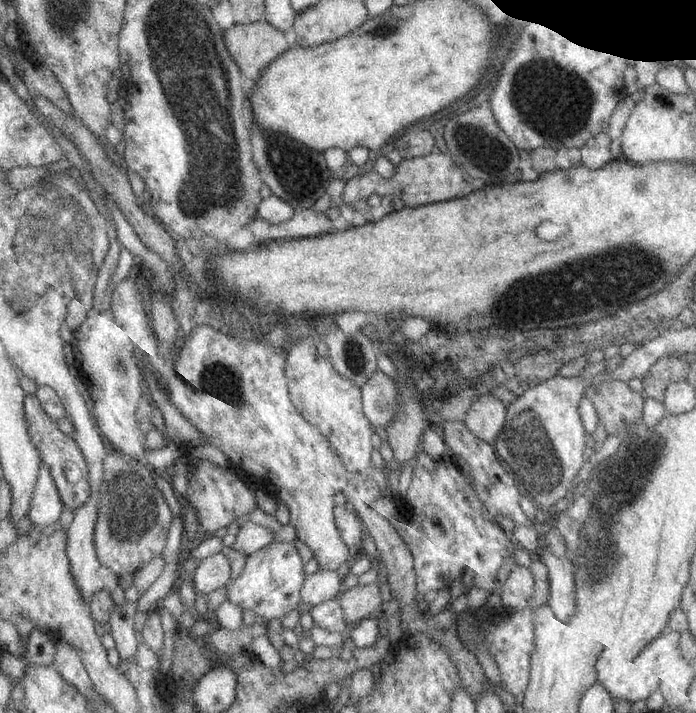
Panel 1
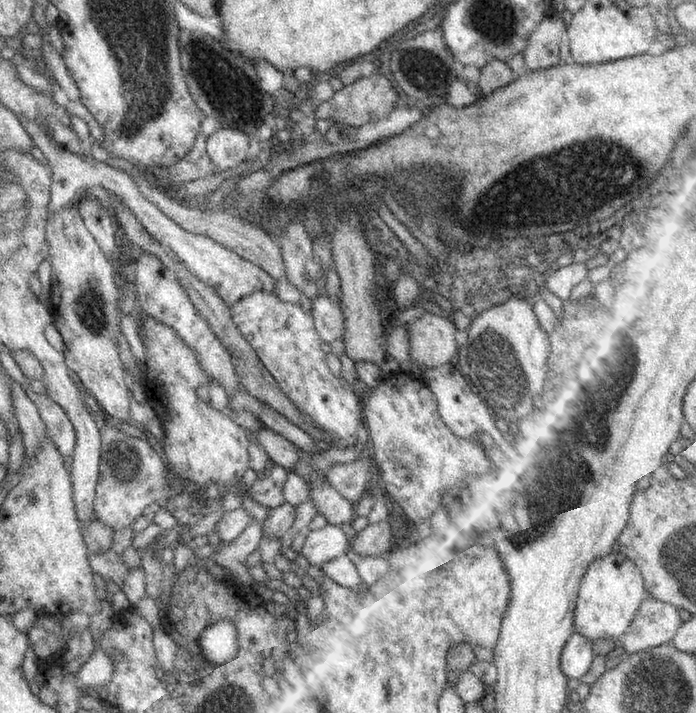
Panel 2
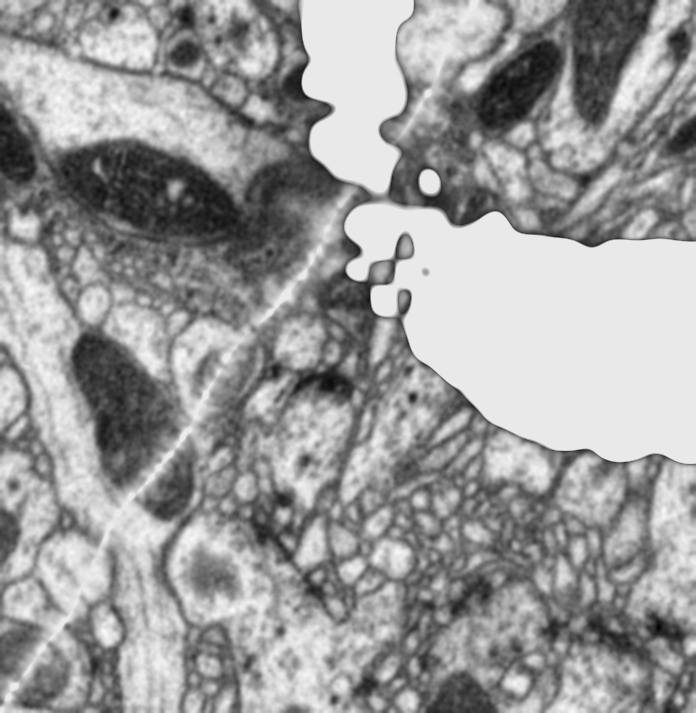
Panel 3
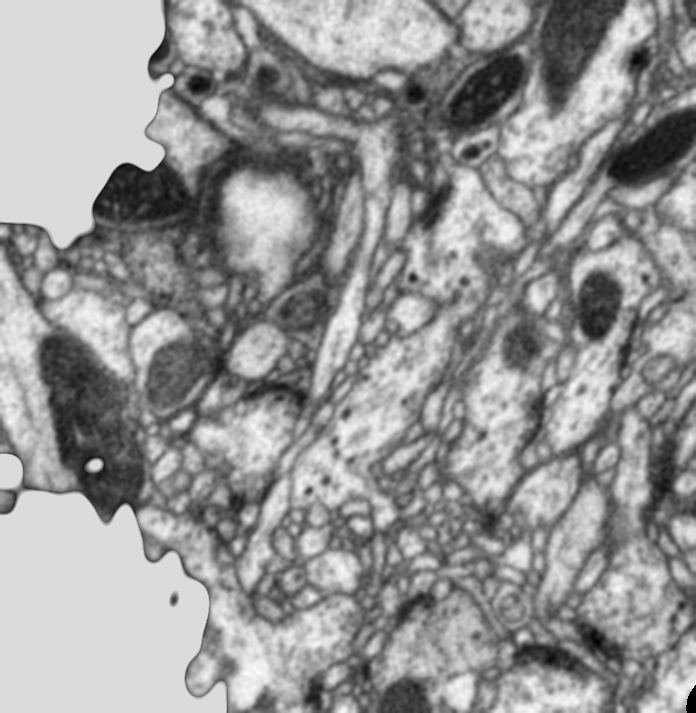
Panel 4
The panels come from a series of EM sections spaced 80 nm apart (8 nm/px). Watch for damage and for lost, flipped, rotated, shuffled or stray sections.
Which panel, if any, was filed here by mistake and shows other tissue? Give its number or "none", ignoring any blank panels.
none

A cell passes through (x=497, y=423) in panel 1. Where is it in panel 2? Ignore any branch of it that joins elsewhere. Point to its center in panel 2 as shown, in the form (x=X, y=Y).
(x=432, y=340)

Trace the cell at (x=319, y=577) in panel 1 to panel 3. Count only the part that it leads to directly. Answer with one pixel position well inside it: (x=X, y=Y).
(x=392, y=556)

